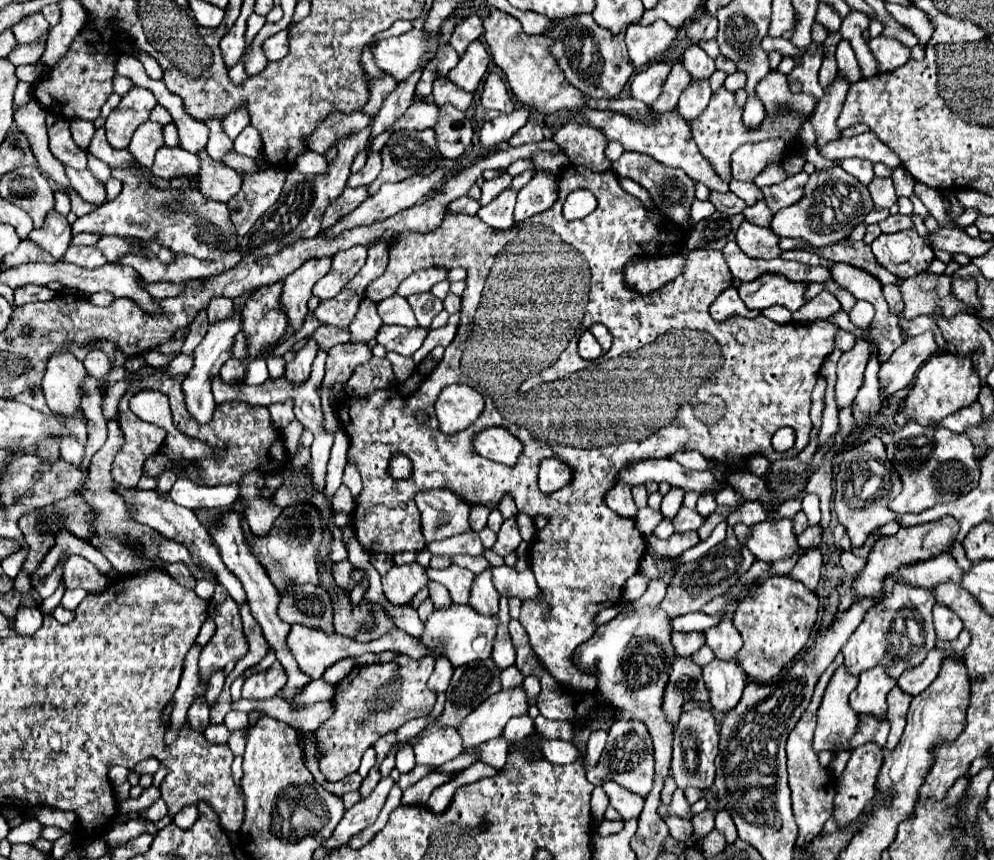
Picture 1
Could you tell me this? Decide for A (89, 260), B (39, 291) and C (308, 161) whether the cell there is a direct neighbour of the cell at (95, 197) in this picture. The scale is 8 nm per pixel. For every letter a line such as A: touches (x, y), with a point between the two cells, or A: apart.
A: apart
B: apart
C: apart

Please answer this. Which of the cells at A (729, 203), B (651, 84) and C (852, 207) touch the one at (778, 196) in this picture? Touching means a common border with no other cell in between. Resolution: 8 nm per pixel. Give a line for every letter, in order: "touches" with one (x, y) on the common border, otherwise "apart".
A: apart
B: apart
C: touches (797, 201)

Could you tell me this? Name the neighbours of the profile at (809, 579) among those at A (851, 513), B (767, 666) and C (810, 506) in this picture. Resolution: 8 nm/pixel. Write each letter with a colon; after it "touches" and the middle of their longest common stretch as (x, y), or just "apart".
A: apart
B: touches (801, 582)
C: apart

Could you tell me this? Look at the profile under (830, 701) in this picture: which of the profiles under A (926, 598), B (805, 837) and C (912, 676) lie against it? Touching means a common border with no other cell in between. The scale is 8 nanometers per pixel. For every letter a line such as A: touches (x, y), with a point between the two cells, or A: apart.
A: touches (849, 672)
B: touches (818, 708)
C: apart

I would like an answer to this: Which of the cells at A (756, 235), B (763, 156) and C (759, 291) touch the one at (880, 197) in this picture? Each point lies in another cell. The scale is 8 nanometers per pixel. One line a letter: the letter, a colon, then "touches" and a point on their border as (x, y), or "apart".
A: apart
B: apart
C: apart

